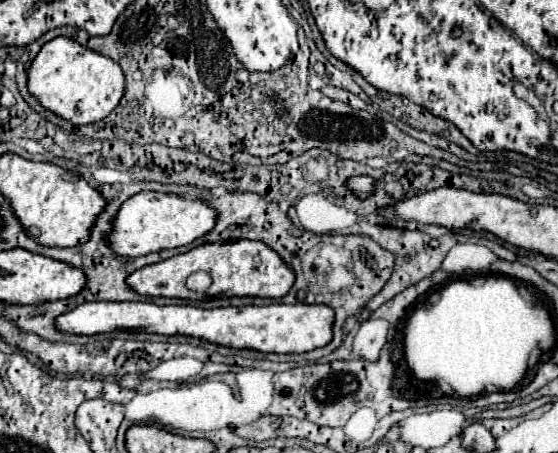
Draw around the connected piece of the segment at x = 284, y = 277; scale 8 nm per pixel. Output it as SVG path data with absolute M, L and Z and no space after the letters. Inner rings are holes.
M233 240L233 242L213 242L197 246L185 254L173 256L169 260L145 266L127 278L127 284L145 296L167 296L183 300L205 300L213 296L259 296L259 298L281 298L289 292L295 282L295 272L287 266L273 248L257 240ZM193 272L207 272L211 276L211 286L205 292L193 292L187 288L187 278Z

